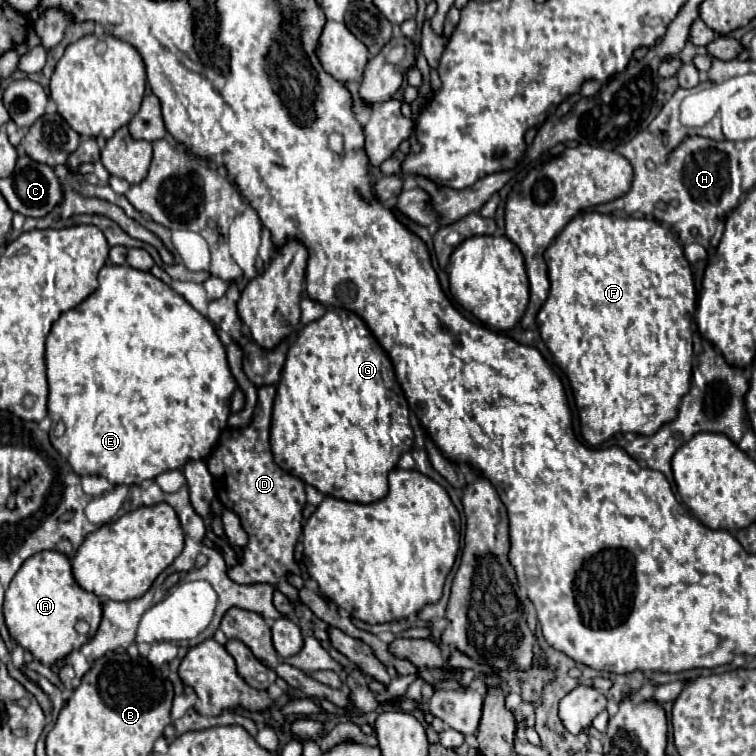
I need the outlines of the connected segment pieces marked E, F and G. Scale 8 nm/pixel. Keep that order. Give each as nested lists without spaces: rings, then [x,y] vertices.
[[[106,265],[102,267],[98,281],[100,281],[100,287],[88,299],[84,299],[78,307],[62,313],[60,319],[52,325],[50,335],[46,337],[46,369],[48,369],[46,373],[48,373],[48,385],[50,385],[48,415],[52,421],[62,421],[66,427],[60,439],[56,439],[50,433],[50,441],[54,449],[72,465],[76,475],[80,477],[100,475],[100,477],[106,477],[112,485],[132,487],[132,485],[142,485],[144,481],[152,481],[160,473],[182,469],[188,461],[206,459],[212,453],[222,429],[226,427],[226,421],[230,415],[230,397],[232,397],[232,391],[236,389],[236,381],[230,373],[230,367],[226,361],[226,349],[222,341],[218,339],[214,325],[204,315],[200,315],[190,303],[186,303],[186,299],[182,299],[172,287],[164,285],[152,273],[138,271],[130,265]]]
[[[584,211],[578,213],[564,231],[556,237],[556,241],[546,249],[544,259],[548,263],[548,275],[550,275],[550,293],[542,309],[538,311],[536,323],[540,329],[540,337],[544,339],[546,347],[550,349],[554,363],[566,373],[572,391],[574,401],[580,415],[580,433],[584,441],[588,441],[592,447],[602,445],[606,439],[610,439],[616,433],[640,433],[640,435],[654,435],[662,425],[670,423],[678,415],[678,405],[686,391],[690,389],[690,377],[692,377],[693,333],[692,319],[696,311],[696,289],[692,279],[692,269],[688,259],[684,257],[682,245],[676,237],[676,233],[666,227],[660,227],[656,220],[646,218],[636,219],[630,216],[616,217],[612,214],[596,213],[596,211]]]
[[[328,309],[318,321],[308,323],[294,345],[288,351],[284,369],[282,369],[282,379],[276,387],[276,401],[274,401],[274,413],[272,413],[272,431],[270,431],[270,441],[272,441],[272,453],[274,461],[278,467],[282,467],[286,473],[302,479],[304,483],[316,487],[320,493],[344,499],[344,501],[354,501],[354,503],[374,503],[380,501],[388,495],[388,473],[398,465],[402,453],[410,451],[414,445],[414,431],[410,425],[410,409],[408,401],[404,397],[404,391],[400,383],[396,381],[394,375],[394,365],[390,363],[388,355],[382,351],[380,343],[374,339],[372,331],[366,327],[366,323],[354,315],[352,311],[342,311],[342,309]]]

